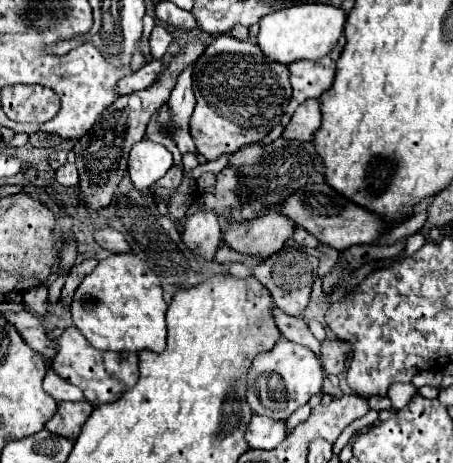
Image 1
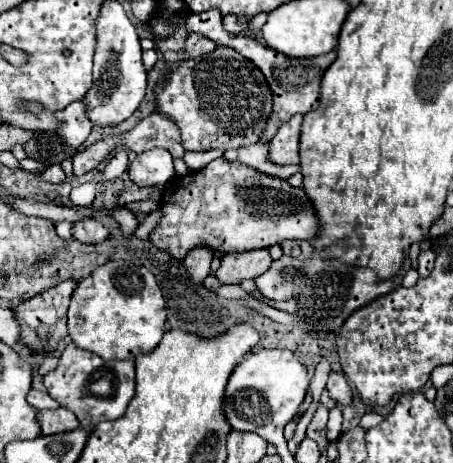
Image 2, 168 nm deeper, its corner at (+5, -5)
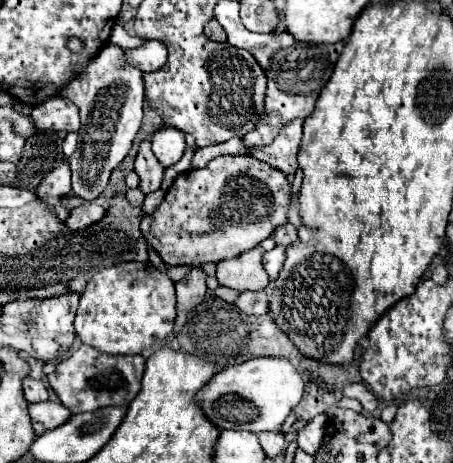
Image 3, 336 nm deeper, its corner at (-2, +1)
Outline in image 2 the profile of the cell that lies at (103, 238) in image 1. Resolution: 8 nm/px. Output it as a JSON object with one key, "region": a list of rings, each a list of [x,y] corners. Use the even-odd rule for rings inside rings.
{"region":[[[84,218],[84,220],[72,224],[72,236],[78,242],[92,244],[92,242],[102,242],[104,238],[108,238],[108,230],[102,226],[102,222],[98,222],[94,218]]]}

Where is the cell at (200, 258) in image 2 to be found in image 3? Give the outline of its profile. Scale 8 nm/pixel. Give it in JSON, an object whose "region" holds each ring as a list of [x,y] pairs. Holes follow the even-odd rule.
{"region":[[[193,266],[191,272],[183,280],[175,282],[175,288],[177,288],[177,320],[175,320],[175,330],[171,336],[175,336],[181,330],[181,326],[185,324],[187,312],[201,304],[205,292],[207,292],[205,280],[207,280],[205,270],[201,266]]]}

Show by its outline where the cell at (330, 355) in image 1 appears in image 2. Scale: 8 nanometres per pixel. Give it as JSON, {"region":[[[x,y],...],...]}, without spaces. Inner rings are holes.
{"region":[[[332,372],[330,378],[328,378],[328,396],[336,402],[336,404],[352,404],[352,392],[350,392],[350,386],[348,386],[348,380],[344,378],[344,374],[336,374]]]}

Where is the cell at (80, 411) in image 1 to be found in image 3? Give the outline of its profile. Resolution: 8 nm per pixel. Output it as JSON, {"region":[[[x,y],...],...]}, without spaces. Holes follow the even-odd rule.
{"region":[[[47,400],[47,402],[31,404],[29,414],[31,414],[31,422],[33,422],[37,436],[41,436],[45,430],[61,426],[63,420],[67,420],[71,416],[71,410],[67,406],[63,406],[61,402]]]}

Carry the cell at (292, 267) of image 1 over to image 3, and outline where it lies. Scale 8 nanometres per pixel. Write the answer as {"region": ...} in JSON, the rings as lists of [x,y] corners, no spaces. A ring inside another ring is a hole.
{"region":[[[275,246],[273,250],[265,252],[265,258],[263,258],[263,266],[269,274],[269,282],[275,282],[275,276],[279,276],[281,268],[283,268],[283,260],[285,260],[285,248],[283,246]]]}

